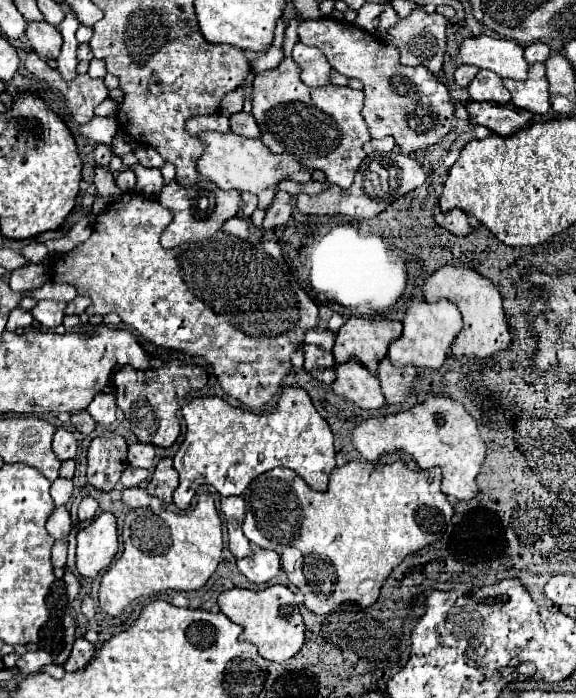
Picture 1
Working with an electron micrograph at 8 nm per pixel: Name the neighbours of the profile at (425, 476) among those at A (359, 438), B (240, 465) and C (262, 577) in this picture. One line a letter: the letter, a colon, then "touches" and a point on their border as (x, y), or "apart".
A: touches (440, 477)
B: touches (294, 474)
C: touches (273, 551)

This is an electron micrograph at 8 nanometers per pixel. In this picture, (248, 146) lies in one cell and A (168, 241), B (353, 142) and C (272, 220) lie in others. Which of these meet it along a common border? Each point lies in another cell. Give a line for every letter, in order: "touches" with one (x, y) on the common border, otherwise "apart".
A: touches (220, 187)
B: touches (281, 153)
C: touches (272, 200)

